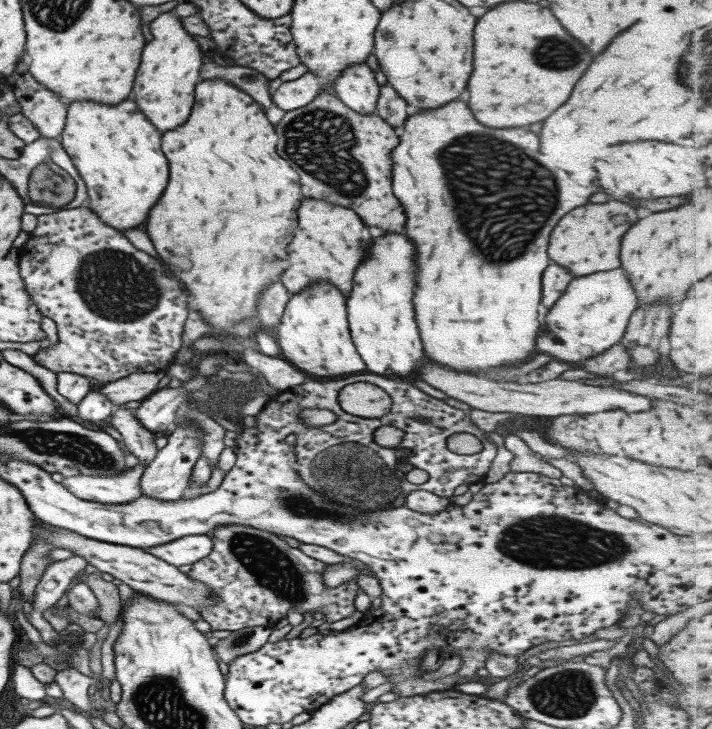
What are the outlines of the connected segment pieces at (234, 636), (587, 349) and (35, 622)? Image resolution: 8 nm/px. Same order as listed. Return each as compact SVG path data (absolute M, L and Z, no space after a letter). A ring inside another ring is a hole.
M262 626L233 630L225 638L212 639L212 648L215 652L215 656L217 656L221 662L225 662L225 664L228 665L233 657L261 648L261 645L266 642L267 636L269 636L271 631L271 628Z
M621 268L594 272L572 278L561 297L553 303L541 323L534 346L535 353L546 354L571 366L579 366L587 358L609 350L620 342L638 300Z
M71 555L65 560L52 562L41 575L34 588L32 610L27 619L38 630L41 639L47 641L59 637L58 632L54 631L51 625L41 617L41 612L63 596L71 580L87 565L87 561L82 556Z

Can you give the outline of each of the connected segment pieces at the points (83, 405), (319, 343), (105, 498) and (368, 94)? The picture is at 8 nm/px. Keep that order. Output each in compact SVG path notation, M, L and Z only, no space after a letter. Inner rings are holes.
M99 389L90 390L76 404L77 415L74 417L80 424L95 428L99 421L111 414L115 405Z
M313 282L299 294L290 294L276 329L279 352L287 363L307 376L331 379L366 370L350 337L346 300L329 282Z
M138 462L119 476L69 476L63 477L61 486L83 501L101 504L123 504L141 497L140 476L145 469Z
M366 63L350 64L334 78L335 96L356 113L373 113L379 94L379 86Z

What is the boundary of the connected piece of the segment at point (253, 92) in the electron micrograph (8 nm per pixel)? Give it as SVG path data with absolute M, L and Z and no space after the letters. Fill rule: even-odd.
M211 59L211 63L209 60L202 62L199 73L201 73L201 80L219 77L239 87L239 90L245 91L257 104L260 104L264 112L272 102L267 91L269 81L256 70L237 65L221 67L215 65Z

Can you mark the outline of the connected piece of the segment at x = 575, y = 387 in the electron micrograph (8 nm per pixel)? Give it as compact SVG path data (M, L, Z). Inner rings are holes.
M425 362L418 369L418 376L431 388L443 392L449 398L455 398L470 408L485 412L509 412L525 415L529 418L551 418L561 414L597 414L605 410L647 410L649 404L645 398L635 396L633 392L621 392L616 386L601 387L581 383L579 380L568 381L561 378L538 383L515 383L507 381L491 381L478 374L457 372L453 369L437 366L433 362Z

